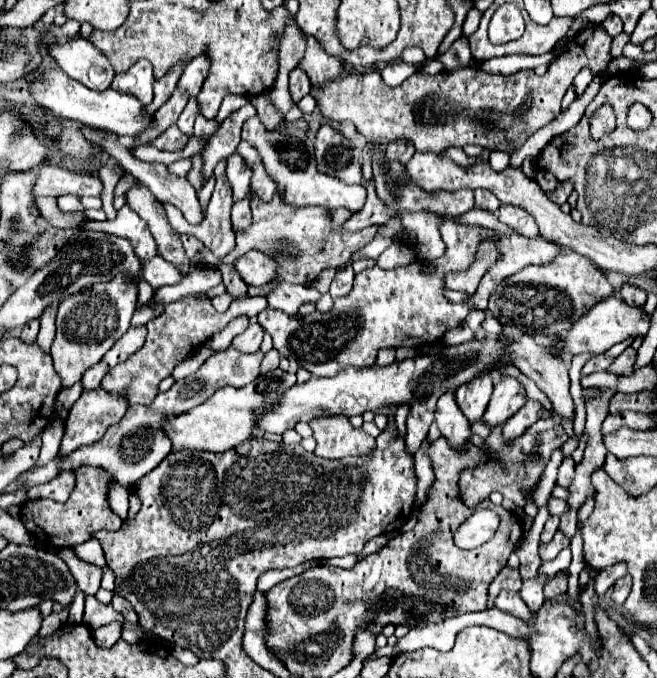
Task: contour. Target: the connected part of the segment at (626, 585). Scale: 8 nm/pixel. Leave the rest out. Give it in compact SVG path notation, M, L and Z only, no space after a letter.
M629 574L627 576L623 576L623 578L619 578L615 584L613 584L613 602L615 604L623 604L625 600L627 600L627 596L629 596L629 592L631 592L631 580L629 580Z

